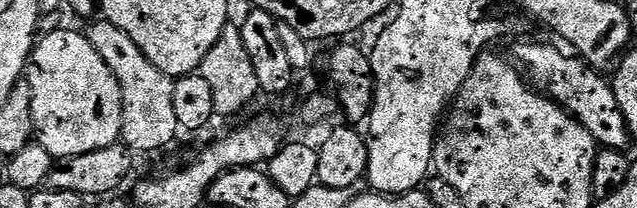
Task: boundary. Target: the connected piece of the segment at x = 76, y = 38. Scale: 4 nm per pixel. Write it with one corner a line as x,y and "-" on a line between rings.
57,29
54,33
49,33
36,42
35,50
31,58
32,64
37,64
37,74
31,80
33,90
33,122
36,132
39,134
39,143
55,159
68,159
75,155
87,155
91,151
99,151
103,147
111,147
122,140
125,127
125,97
121,94
121,85
115,79
115,75
109,70
109,64
95,51
95,47
90,43
88,36
84,32
76,33
73,29

